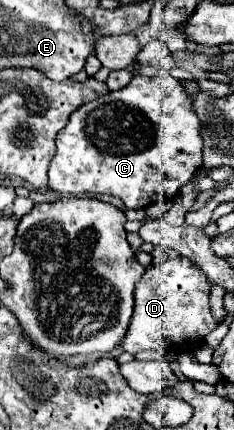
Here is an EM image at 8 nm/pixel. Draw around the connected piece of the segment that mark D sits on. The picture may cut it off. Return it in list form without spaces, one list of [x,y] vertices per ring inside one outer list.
[[[188,258],[148,266],[134,290],[134,314],[122,338],[122,350],[138,354],[140,350],[186,352],[198,348],[218,326],[210,312],[208,294],[210,284],[206,276]]]

